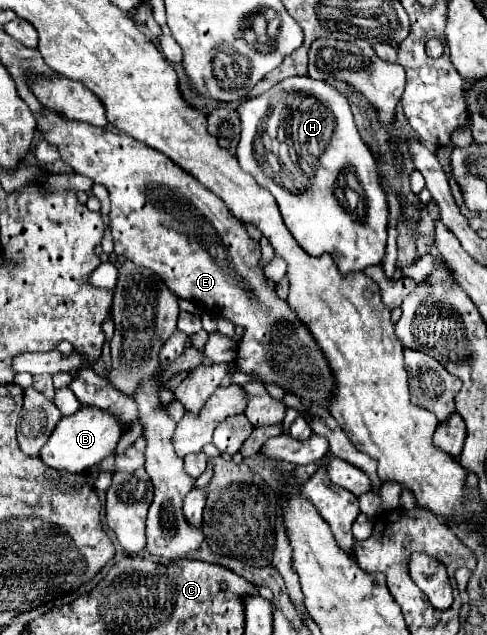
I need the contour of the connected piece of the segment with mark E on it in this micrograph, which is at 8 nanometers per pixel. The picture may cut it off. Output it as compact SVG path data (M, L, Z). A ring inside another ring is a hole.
M43 109L41 117L37 119L37 129L43 131L49 143L57 145L61 159L73 171L91 177L109 191L109 227L115 243L115 253L119 257L131 259L135 265L153 269L177 297L193 301L195 305L201 305L207 313L233 321L233 325L245 327L245 335L239 341L239 351L235 359L237 369L245 373L257 373L261 381L275 381L285 391L291 391L305 401L315 401L325 407L325 401L329 401L333 393L333 377L329 373L329 367L325 365L325 359L321 357L321 351L317 349L317 345L313 345L313 337L309 337L309 331L301 327L301 321L295 321L297 317L293 317L289 305L277 299L275 283L269 283L263 277L263 271L257 269L259 245L251 241L245 225L241 225L241 221L237 221L229 213L229 209L215 193L205 189L195 177L177 167L163 153L123 133L99 129L81 121L63 121L57 113L47 109Z

